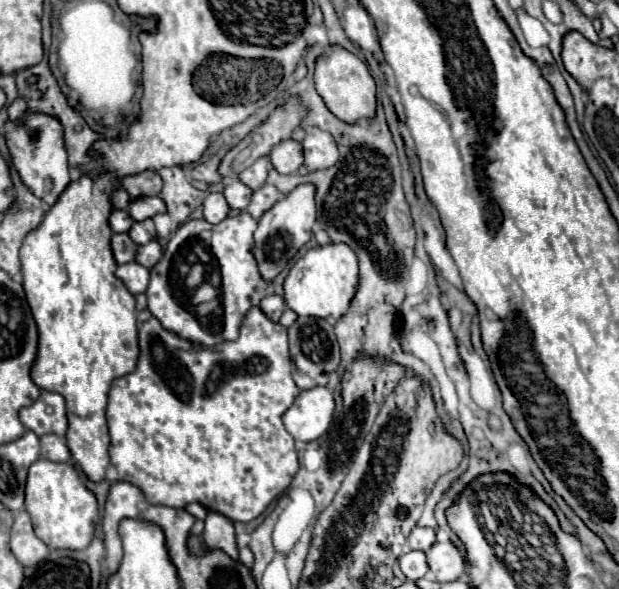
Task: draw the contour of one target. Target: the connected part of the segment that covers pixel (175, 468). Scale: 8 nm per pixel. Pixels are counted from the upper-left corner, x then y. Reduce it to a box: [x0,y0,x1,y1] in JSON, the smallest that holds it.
[107,307,299,521]

